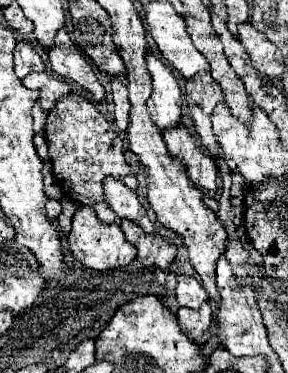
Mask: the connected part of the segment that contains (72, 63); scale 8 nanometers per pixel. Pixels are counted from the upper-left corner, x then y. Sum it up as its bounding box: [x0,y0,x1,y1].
[49,30,105,102]

